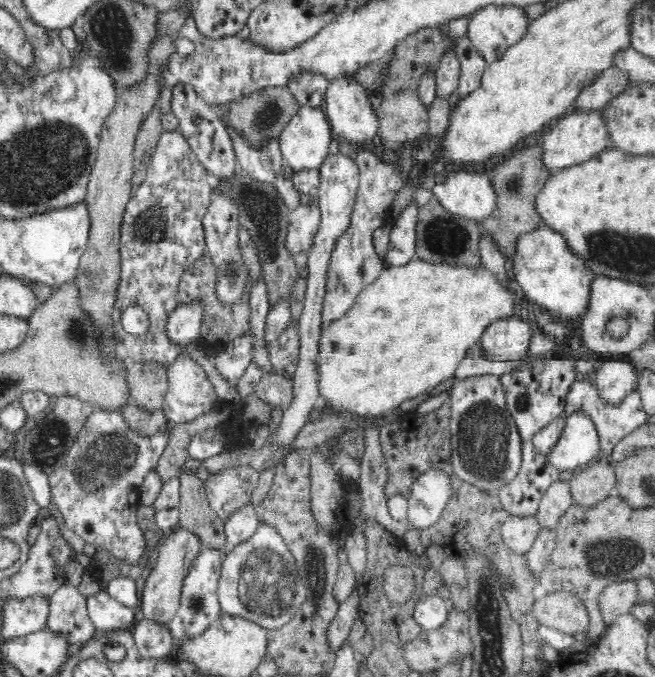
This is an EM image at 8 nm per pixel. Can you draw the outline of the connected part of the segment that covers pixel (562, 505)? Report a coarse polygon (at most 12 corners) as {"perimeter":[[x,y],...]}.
{"perimeter":[[554,481],[542,495],[536,516],[556,527],[573,504],[569,482]]}

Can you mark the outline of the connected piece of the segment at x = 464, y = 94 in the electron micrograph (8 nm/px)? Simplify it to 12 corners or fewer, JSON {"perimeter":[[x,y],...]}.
{"perimeter":[[468,32],[457,36],[458,98],[482,86],[488,63]]}

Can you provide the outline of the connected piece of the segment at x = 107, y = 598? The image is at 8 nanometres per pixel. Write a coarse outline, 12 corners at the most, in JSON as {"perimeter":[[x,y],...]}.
{"perimeter":[[100,588],[86,596],[94,628],[127,629],[133,608]]}

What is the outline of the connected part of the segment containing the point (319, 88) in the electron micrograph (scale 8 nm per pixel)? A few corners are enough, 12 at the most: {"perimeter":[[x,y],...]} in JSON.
{"perimeter":[[300,74],[288,84],[300,107],[319,108],[329,81]]}

